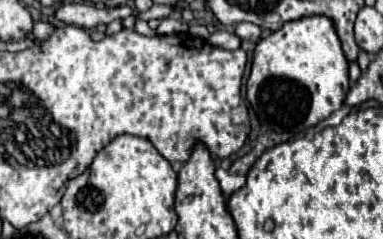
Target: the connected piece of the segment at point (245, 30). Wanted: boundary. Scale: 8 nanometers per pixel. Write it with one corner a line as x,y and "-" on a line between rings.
243,22
243,24
237,24
235,26
235,34
241,38
241,40
253,40
257,42
263,34
263,30
257,26
257,24
251,24
251,22

